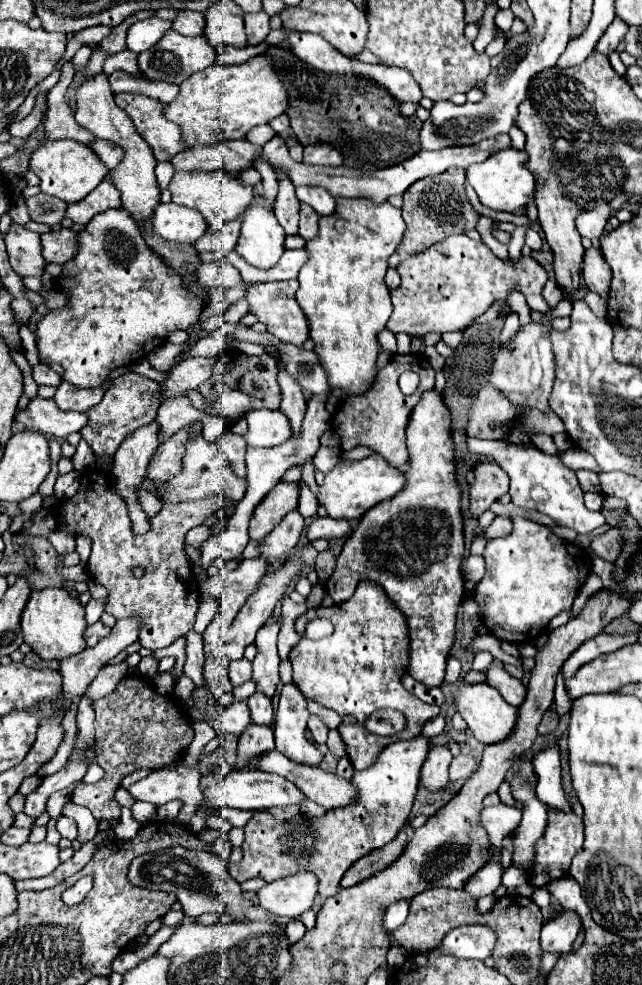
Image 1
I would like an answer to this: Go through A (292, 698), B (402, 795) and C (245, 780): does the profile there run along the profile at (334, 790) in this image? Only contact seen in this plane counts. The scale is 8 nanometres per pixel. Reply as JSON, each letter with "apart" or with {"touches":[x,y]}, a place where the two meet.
{"A":{"touches":[293,761]},"B":{"touches":[352,802]},"C":{"touches":[284,777]}}

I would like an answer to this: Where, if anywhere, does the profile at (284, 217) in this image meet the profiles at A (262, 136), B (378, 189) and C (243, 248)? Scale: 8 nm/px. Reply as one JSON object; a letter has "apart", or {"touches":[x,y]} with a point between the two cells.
{"A":"apart","B":{"touches":[285,174]},"C":{"touches":[279,222]}}

